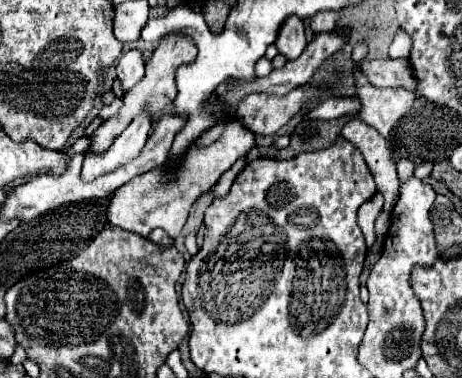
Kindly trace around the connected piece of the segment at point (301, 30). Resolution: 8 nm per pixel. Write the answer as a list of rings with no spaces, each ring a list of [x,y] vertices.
[[[299,17],[285,19],[285,25],[281,25],[277,33],[275,47],[279,53],[283,53],[287,59],[297,59],[305,49],[305,25]]]

